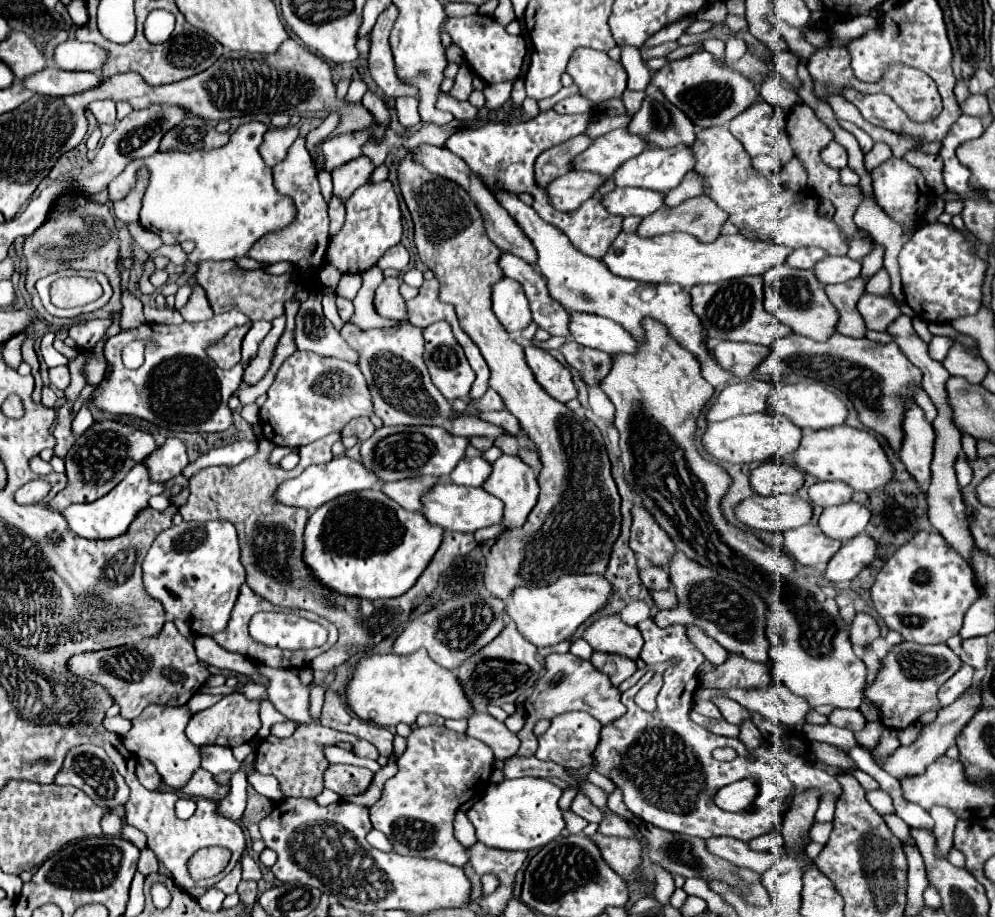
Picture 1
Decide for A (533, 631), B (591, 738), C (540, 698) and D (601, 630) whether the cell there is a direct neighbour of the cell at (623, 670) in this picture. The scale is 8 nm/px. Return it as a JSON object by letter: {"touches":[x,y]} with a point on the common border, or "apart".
{"A":"apart","B":"apart","C":{"touches":[602,672]},"D":{"touches":[615,654]}}

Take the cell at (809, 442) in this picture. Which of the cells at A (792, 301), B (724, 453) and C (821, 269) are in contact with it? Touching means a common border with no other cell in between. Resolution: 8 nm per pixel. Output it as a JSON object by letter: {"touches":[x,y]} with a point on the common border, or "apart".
{"A":"apart","B":{"touches":[799,444]},"C":"apart"}

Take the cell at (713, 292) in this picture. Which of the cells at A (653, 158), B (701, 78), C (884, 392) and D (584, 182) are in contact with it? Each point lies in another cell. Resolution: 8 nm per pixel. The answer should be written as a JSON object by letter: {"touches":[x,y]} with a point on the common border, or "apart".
{"A":"apart","B":"apart","C":{"touches":[779,338]},"D":"apart"}

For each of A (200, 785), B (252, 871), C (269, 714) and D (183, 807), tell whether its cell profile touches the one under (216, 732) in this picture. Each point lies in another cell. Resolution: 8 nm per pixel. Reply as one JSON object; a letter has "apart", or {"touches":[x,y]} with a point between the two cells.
{"A":"apart","B":"apart","C":{"touches":[259,714]},"D":"apart"}

